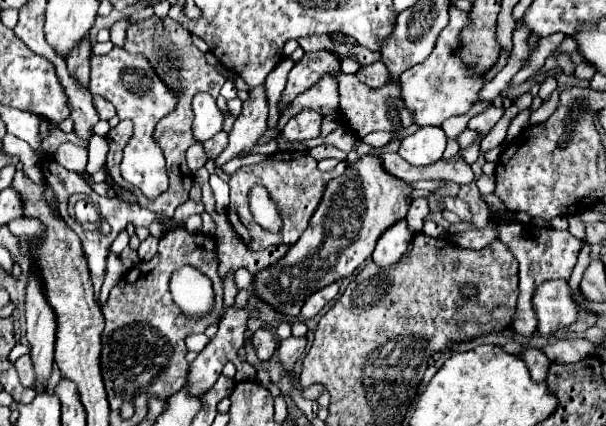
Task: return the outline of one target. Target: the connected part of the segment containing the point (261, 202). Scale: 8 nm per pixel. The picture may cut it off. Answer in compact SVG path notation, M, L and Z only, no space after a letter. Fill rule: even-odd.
M255 187L251 189L251 211L253 211L253 217L259 225L263 225L263 229L279 229L279 225L283 223L281 217L279 217L279 211L275 209L275 203L267 197L267 189L263 187Z

